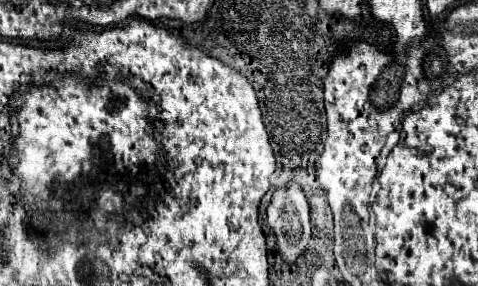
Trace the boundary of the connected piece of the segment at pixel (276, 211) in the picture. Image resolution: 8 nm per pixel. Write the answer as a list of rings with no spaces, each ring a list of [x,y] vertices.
[[[288,182],[274,190],[268,204],[268,224],[278,238],[278,252],[284,262],[294,264],[310,242],[310,206],[304,190],[296,182]]]

